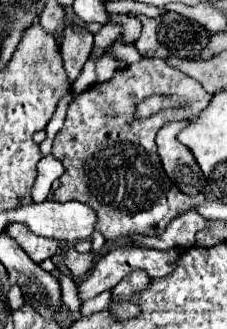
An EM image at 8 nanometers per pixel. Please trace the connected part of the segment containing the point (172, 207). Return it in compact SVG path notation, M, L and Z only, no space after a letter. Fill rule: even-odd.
M146 57L118 69L110 81L92 85L70 103L64 127L54 139L52 155L64 165L64 175L60 177L60 187L54 191L54 199L90 203L98 215L96 231L102 233L106 241L126 237L128 233L150 237L164 233L172 221L164 219L164 211L178 215L196 209L204 203L204 195L190 197L178 191L162 169L154 137L162 125L200 113L210 97L196 79L168 67L164 59ZM150 95L180 95L188 101L188 107L166 109L144 121L136 121L136 105Z

